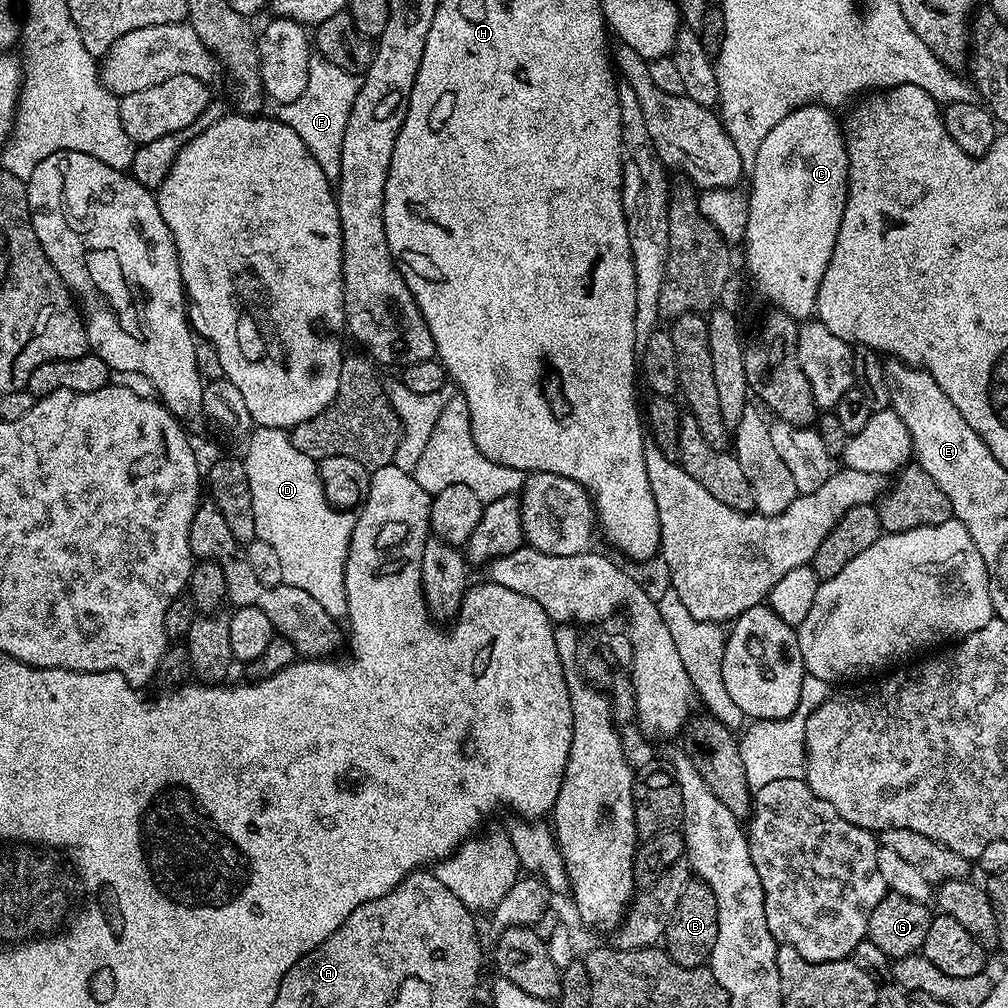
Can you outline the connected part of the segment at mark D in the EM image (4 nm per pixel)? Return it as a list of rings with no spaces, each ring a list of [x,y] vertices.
[[[261,428],[247,437],[248,453],[242,459],[246,466],[246,478],[250,482],[250,498],[254,506],[254,526],[256,535],[262,542],[270,542],[270,546],[278,553],[282,565],[282,578],[290,586],[298,586],[310,594],[321,604],[322,610],[340,622],[348,615],[348,599],[346,598],[346,558],[356,525],[356,516],[339,512],[324,496],[324,483],[320,480],[317,461],[302,454],[298,446],[294,446],[291,435],[283,428]]]

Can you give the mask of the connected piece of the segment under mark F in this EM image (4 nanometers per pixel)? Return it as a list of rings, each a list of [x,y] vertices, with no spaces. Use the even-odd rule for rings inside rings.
[[[318,54],[309,58],[309,77],[306,90],[300,98],[278,108],[278,119],[290,126],[302,138],[326,178],[336,182],[342,170],[342,138],[346,138],[346,122],[350,122],[350,110],[354,110],[354,98],[358,98],[360,80],[355,72],[343,72],[334,62],[326,62]]]

